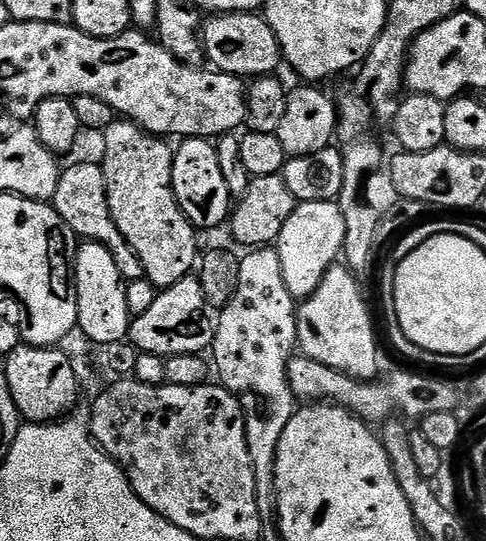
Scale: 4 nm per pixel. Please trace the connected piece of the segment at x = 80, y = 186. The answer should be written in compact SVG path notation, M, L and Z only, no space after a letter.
M83 161L80 165L69 166L68 169L66 166L60 172L53 204L57 215L61 215L61 219L71 228L76 238L101 243L101 247L105 247L105 251L113 255L113 260L117 263L117 271L121 271L124 281L136 281L144 277L141 259L137 259L133 247L125 243L125 235L117 231L117 223L113 223L111 218L102 164L95 162L94 165L91 161Z

